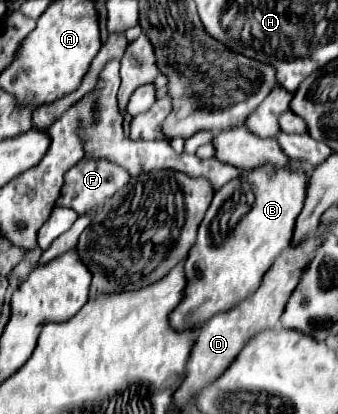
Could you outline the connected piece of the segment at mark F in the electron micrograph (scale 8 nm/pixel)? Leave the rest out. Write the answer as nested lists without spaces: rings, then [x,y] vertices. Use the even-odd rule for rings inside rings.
[[[81,158],[71,170],[67,170],[67,176],[63,182],[63,194],[59,194],[59,202],[55,202],[55,206],[69,206],[77,214],[91,212],[101,208],[105,198],[113,196],[127,182],[129,182],[127,170],[123,170],[121,166],[111,166],[107,158]]]

